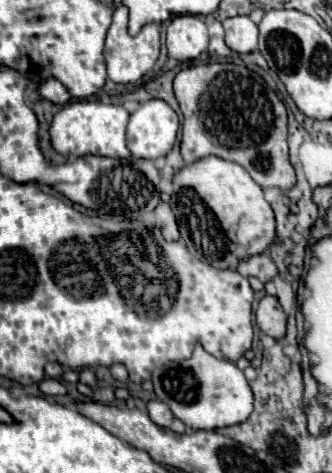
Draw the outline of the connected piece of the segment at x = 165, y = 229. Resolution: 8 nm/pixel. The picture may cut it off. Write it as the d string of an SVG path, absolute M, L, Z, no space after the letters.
M160 203L154 209L154 215L156 215L156 227L162 231L164 239L166 241L176 241L180 237L180 233L178 233L178 225L176 225L176 219L174 219L174 213L172 213L170 205Z

